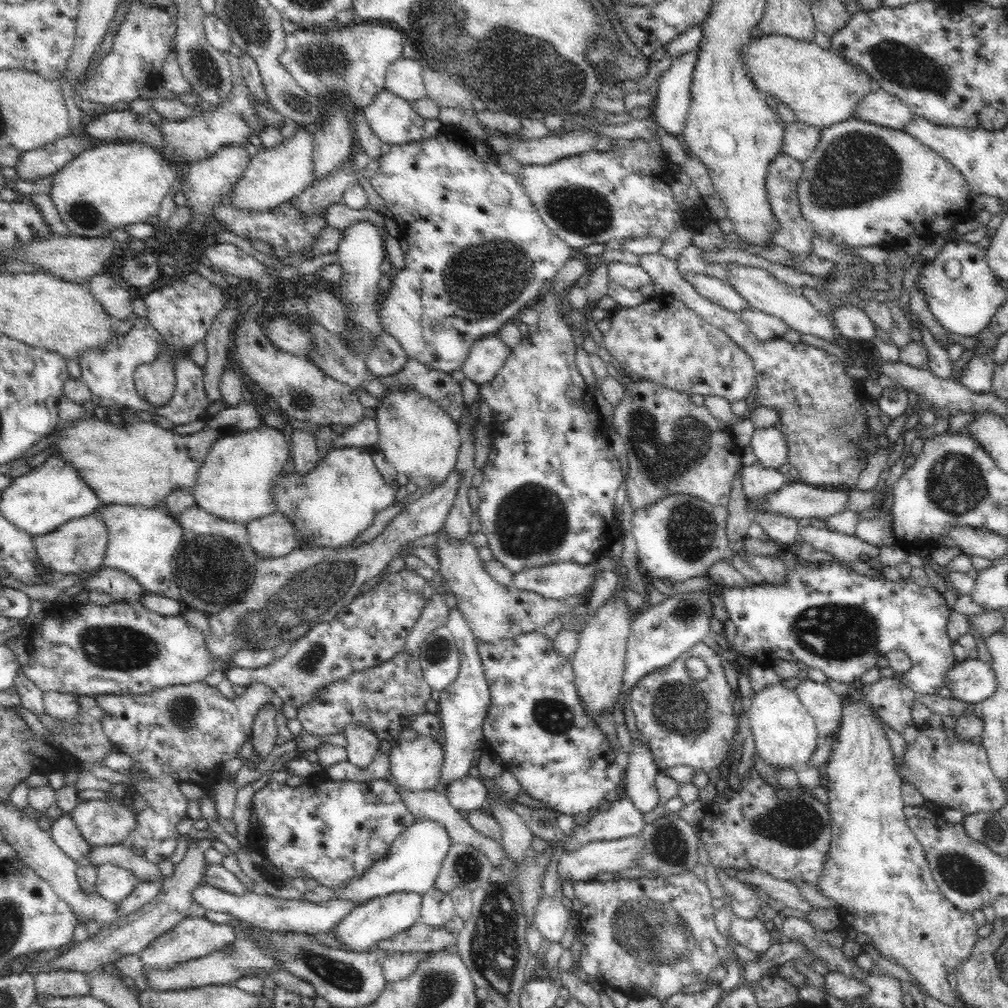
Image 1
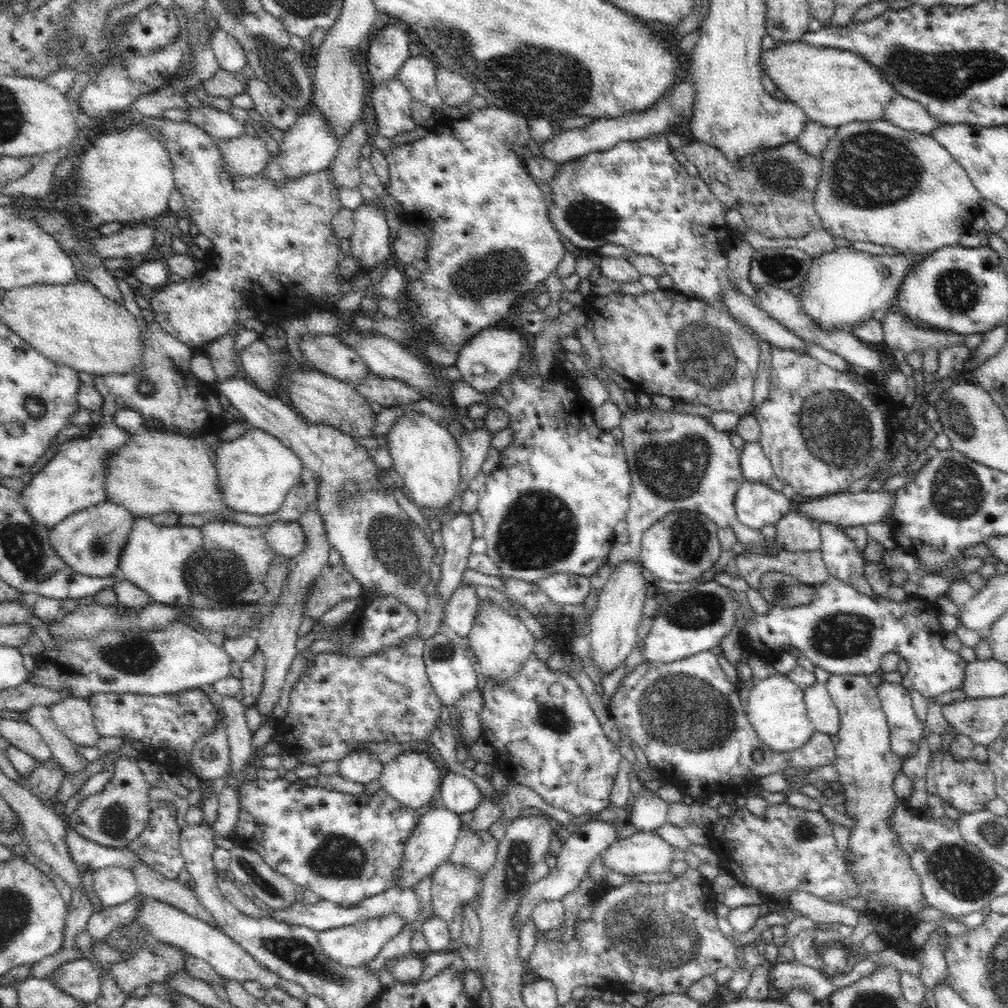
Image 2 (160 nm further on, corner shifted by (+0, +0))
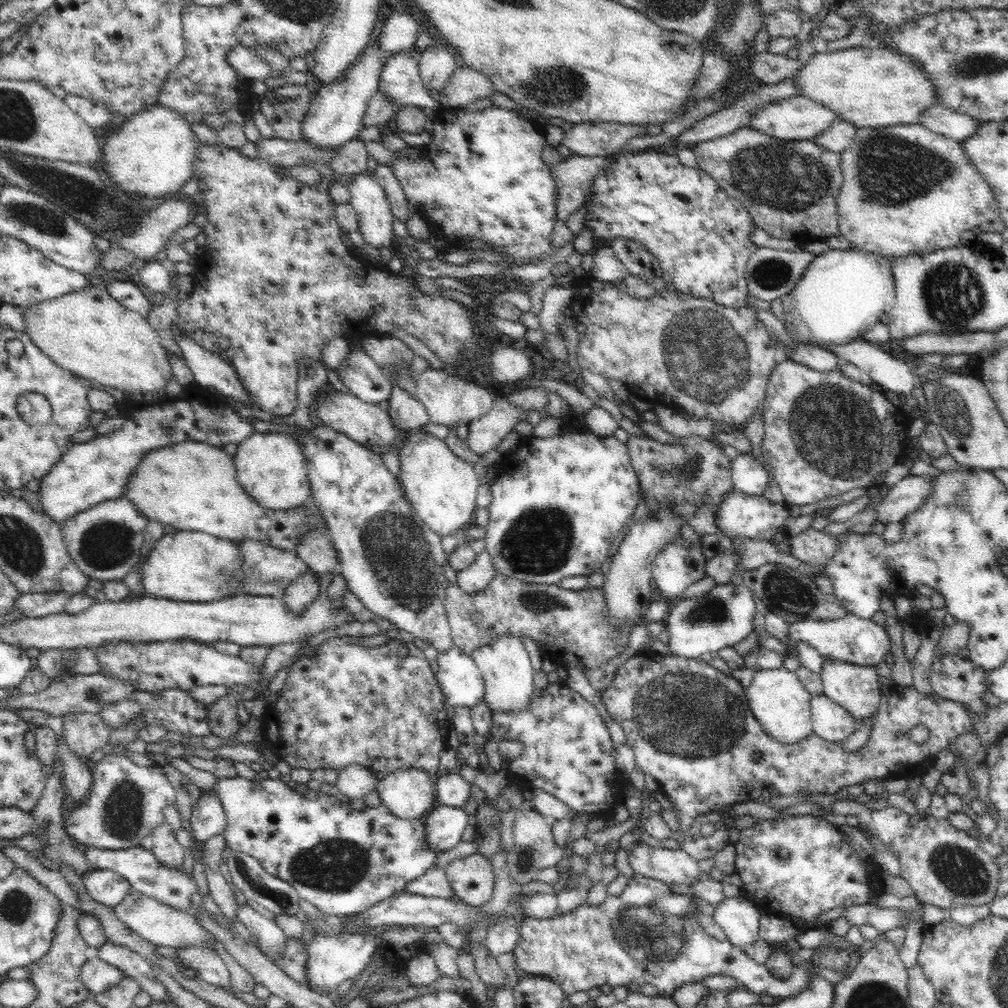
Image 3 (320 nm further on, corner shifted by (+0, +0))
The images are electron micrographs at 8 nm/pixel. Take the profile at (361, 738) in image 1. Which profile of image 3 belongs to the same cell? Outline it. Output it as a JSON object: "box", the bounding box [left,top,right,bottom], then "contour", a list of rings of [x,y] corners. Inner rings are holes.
{"box":[338,765,378,800],"contour":[[[352,765],[343,771],[338,771],[338,790],[348,800],[362,799],[376,791],[378,780],[368,773],[368,769]]]}

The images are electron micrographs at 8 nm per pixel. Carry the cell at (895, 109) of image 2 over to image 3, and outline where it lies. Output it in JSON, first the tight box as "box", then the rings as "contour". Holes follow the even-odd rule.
{"box":[919,102,984,143],"contour":[[[942,102],[927,108],[919,119],[928,130],[959,143],[975,135],[984,124],[984,121],[958,112]]]}

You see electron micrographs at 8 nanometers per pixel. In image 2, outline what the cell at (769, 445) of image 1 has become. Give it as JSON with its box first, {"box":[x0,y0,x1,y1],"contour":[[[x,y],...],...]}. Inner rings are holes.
{"box":[739,442,774,483],"contour":[[[759,442],[745,444],[739,454],[744,481],[768,483],[774,477],[772,463],[768,461],[768,457],[764,457]]]}

